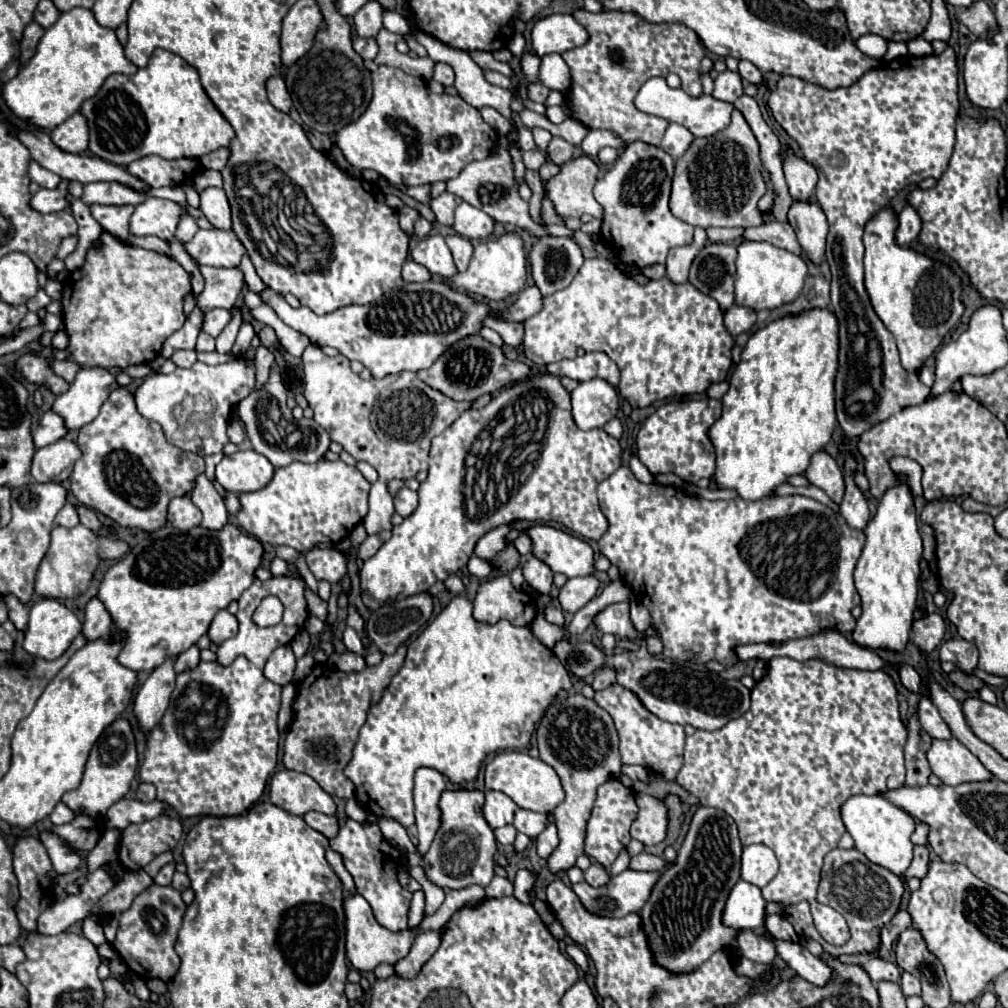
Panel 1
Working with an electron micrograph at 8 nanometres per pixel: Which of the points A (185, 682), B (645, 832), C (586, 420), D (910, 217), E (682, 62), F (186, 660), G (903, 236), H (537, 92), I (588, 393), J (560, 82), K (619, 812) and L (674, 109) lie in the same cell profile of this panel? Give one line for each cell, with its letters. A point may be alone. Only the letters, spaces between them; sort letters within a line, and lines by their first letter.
A
B
C I
D G
E
F
H
J
K
L

